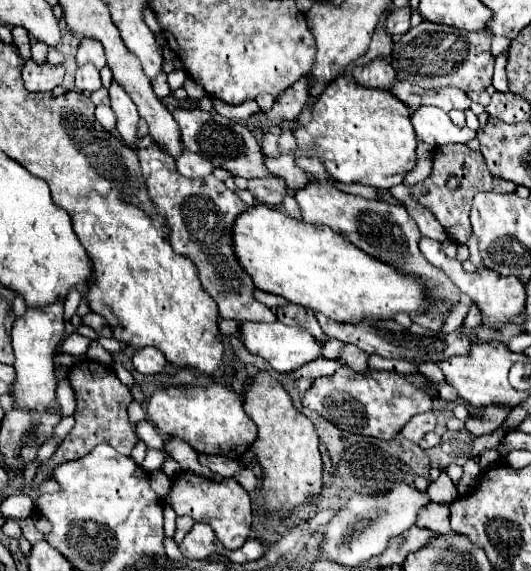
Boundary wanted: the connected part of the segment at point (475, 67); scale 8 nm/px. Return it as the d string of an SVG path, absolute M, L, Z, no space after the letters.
M422 21L394 43L392 63L396 67L398 79L408 79L424 89L456 87L464 93L480 93L492 83L494 59L490 55L490 41L492 37L488 33L470 33L448 25Z

